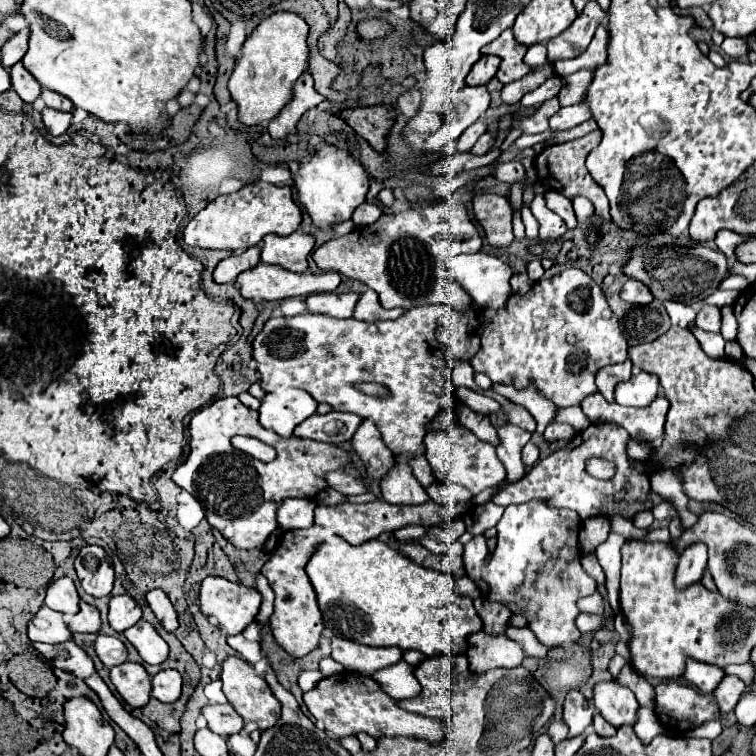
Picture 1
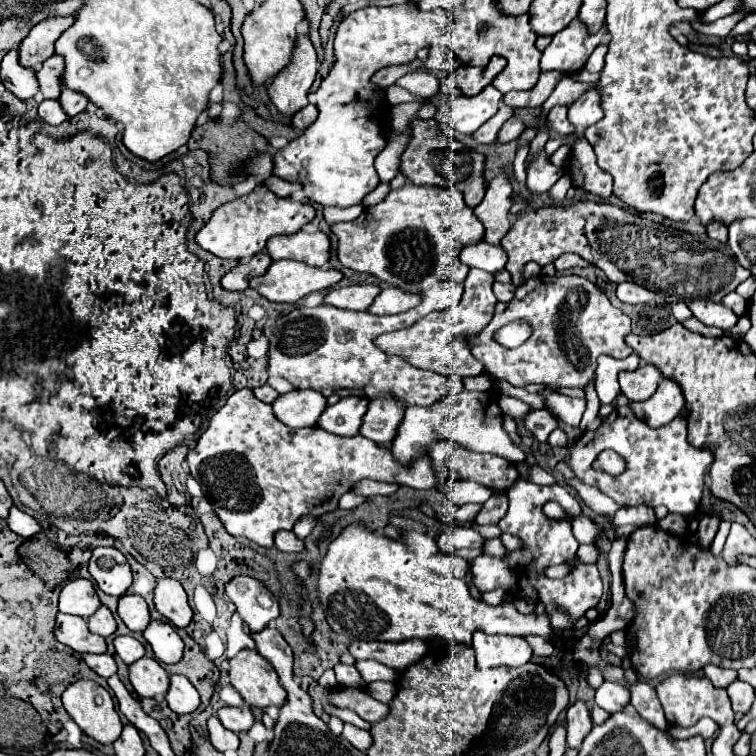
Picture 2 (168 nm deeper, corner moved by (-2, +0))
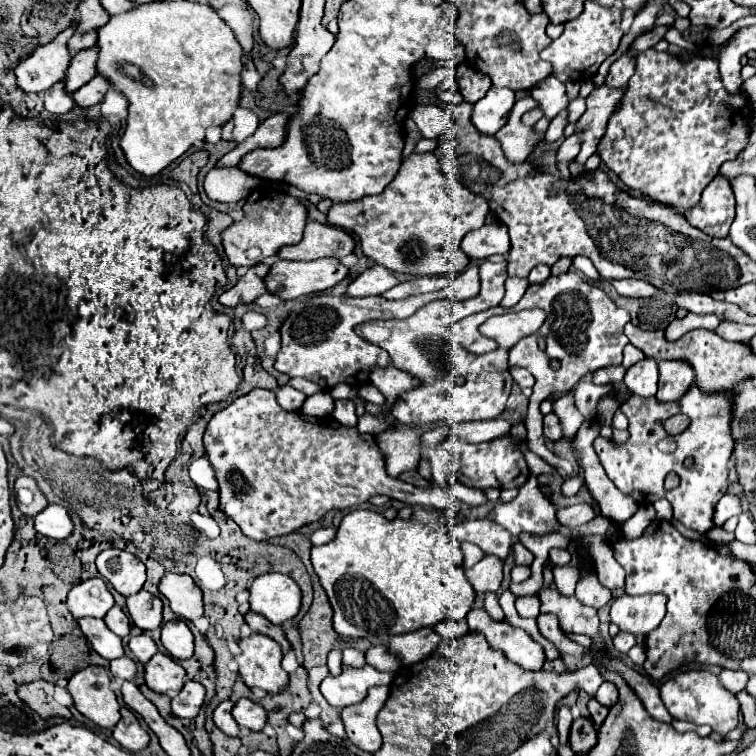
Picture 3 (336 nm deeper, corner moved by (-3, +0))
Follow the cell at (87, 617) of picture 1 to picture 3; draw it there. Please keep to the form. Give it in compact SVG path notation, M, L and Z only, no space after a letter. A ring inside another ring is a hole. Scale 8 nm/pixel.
M118 604L114 608L110 608L110 612L106 614L104 622L120 638L124 638L124 636L130 634L130 620L128 620L128 616L122 612L122 608Z

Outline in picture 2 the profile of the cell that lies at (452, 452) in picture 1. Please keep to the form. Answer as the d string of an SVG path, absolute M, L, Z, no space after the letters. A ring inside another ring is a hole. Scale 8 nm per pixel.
M453 440L431 444L429 456L433 462L449 468L455 478L473 480L491 490L507 490L519 478L513 462L495 454L471 452Z

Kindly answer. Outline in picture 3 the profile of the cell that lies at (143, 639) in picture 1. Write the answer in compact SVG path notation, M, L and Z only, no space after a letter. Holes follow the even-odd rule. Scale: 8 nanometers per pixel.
M176 618L162 626L162 644L170 652L172 658L184 660L190 658L194 652L194 636L188 628L186 620Z

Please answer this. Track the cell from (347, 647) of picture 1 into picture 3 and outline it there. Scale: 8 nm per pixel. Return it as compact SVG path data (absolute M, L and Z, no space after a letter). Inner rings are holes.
M420 628L416 632L406 632L392 636L388 646L396 656L402 658L404 664L416 664L428 658L442 638L434 632L434 628Z

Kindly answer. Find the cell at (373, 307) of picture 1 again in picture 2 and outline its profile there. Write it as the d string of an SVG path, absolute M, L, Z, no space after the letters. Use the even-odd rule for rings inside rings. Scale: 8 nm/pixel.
M383 288L381 294L369 306L371 314L401 314L415 308L421 302L417 294L405 294L397 288Z

